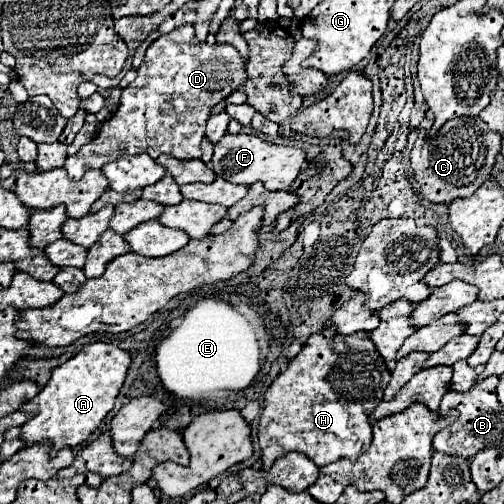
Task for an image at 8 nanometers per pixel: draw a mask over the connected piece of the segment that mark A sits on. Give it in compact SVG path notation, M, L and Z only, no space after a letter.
M102 341L86 345L72 359L52 369L52 377L46 387L20 407L24 413L36 413L20 427L20 439L26 445L48 441L52 443L52 455L64 447L80 445L112 411L128 367L130 355L118 345Z

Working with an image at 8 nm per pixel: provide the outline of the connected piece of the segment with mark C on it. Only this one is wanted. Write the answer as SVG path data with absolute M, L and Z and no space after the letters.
M456 117L448 123L444 123L432 141L418 139L412 153L410 153L410 165L412 165L414 179L418 181L424 199L428 199L432 203L446 203L448 205L458 197L470 197L484 183L484 179L490 177L496 155L500 153L500 139L502 139L502 135L486 129L486 125L480 117Z

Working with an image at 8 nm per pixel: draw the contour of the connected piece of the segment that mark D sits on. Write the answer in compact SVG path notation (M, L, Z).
M192 25L160 35L146 49L138 77L122 89L116 113L102 123L98 135L88 145L66 157L64 169L68 177L78 181L88 169L102 169L122 155L148 153L156 159L168 153L176 159L200 159L200 141L210 109L236 91L244 77L244 61L232 45L198 43Z

